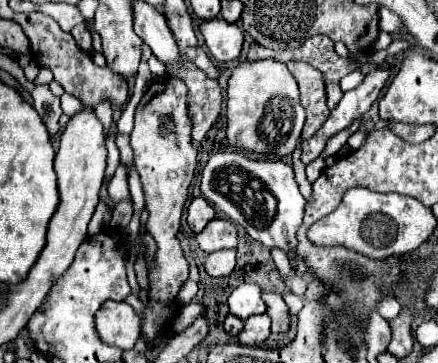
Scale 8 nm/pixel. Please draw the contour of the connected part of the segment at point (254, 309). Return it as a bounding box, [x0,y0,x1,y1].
[229,284,265,320]

